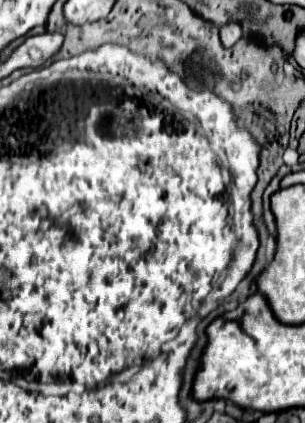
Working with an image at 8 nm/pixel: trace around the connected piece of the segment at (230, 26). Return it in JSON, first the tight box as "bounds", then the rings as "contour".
{"bounds":[220,23,242,48],"contour":[[[228,23],[220,29],[220,40],[224,47],[230,48],[242,38],[240,23]]]}

